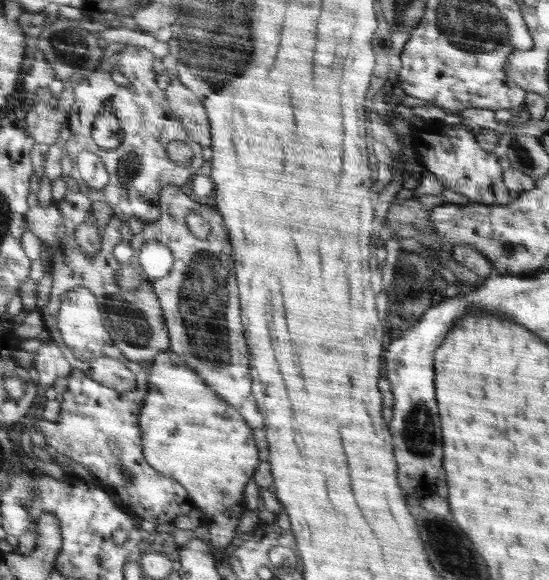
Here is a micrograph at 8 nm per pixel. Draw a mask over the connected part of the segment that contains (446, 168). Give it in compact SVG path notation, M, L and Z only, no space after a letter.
M426 121L422 128L416 127L410 135L410 143L420 165L431 172L439 183L470 199L470 203L485 205L505 205L512 202L506 190L502 172L505 163L493 152L485 151L475 140L474 127L468 124L452 125L446 128L442 123Z

